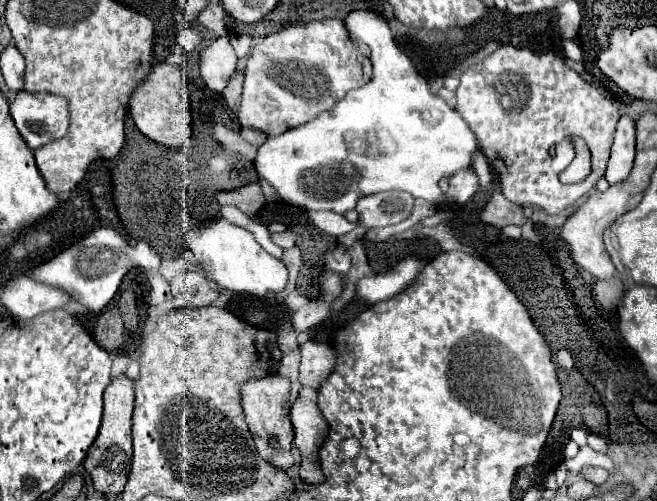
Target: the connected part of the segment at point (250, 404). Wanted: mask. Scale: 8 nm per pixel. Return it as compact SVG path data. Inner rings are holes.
M270 374L266 378L252 378L240 388L242 394L242 408L246 414L246 424L250 426L250 432L254 436L256 448L260 456L270 462L278 470L288 470L294 466L292 456L292 440L294 430L290 422L290 380L278 374Z

